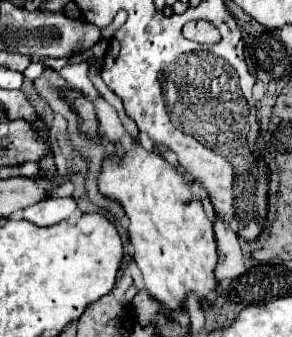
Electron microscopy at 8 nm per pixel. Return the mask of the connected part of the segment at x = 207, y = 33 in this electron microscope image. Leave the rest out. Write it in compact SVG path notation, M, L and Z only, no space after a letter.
M191 21L183 27L183 33L187 39L197 41L199 44L214 44L219 41L217 27L213 27L213 23L207 21Z

